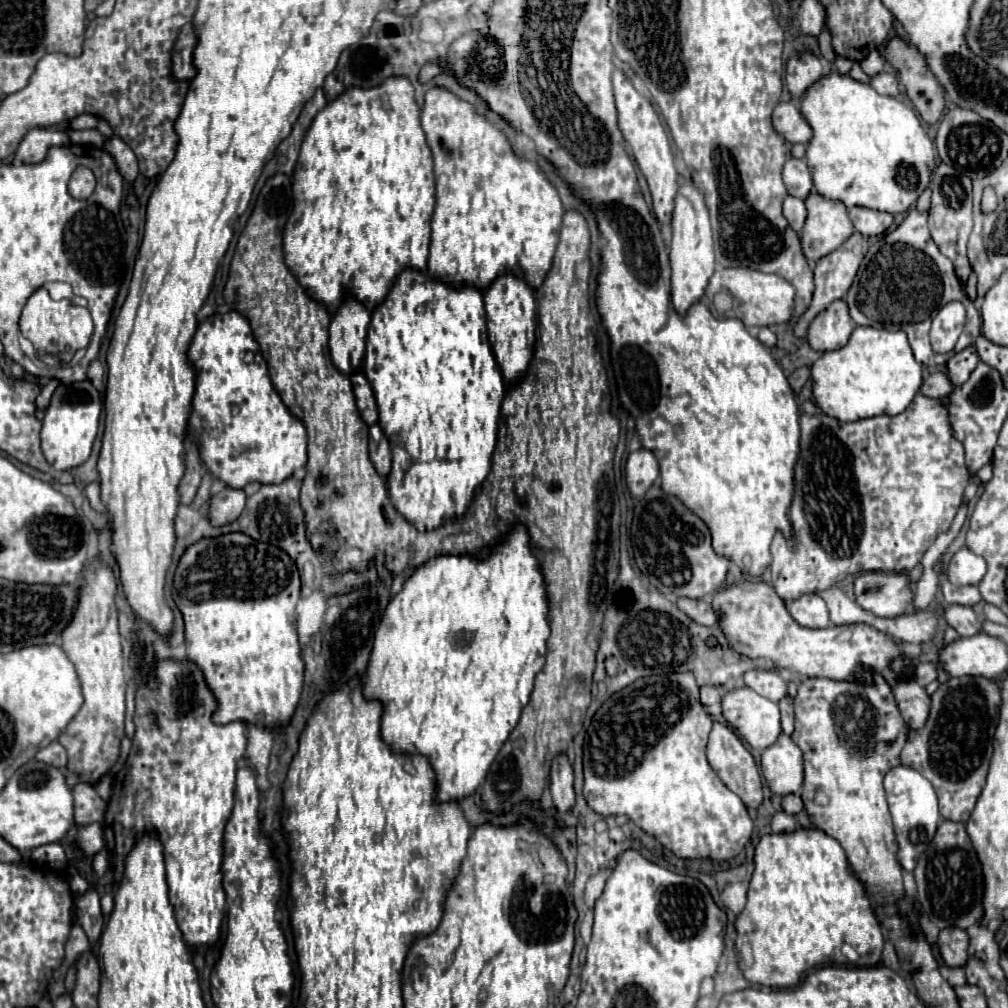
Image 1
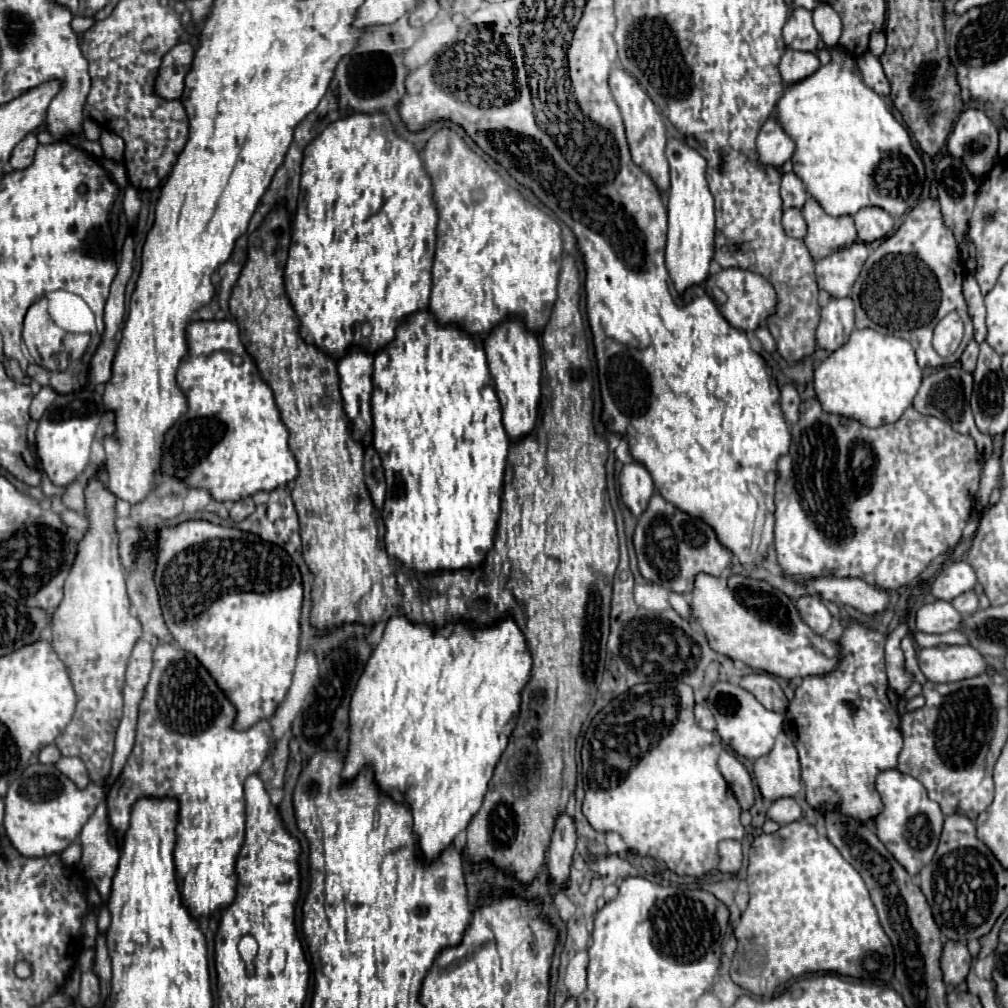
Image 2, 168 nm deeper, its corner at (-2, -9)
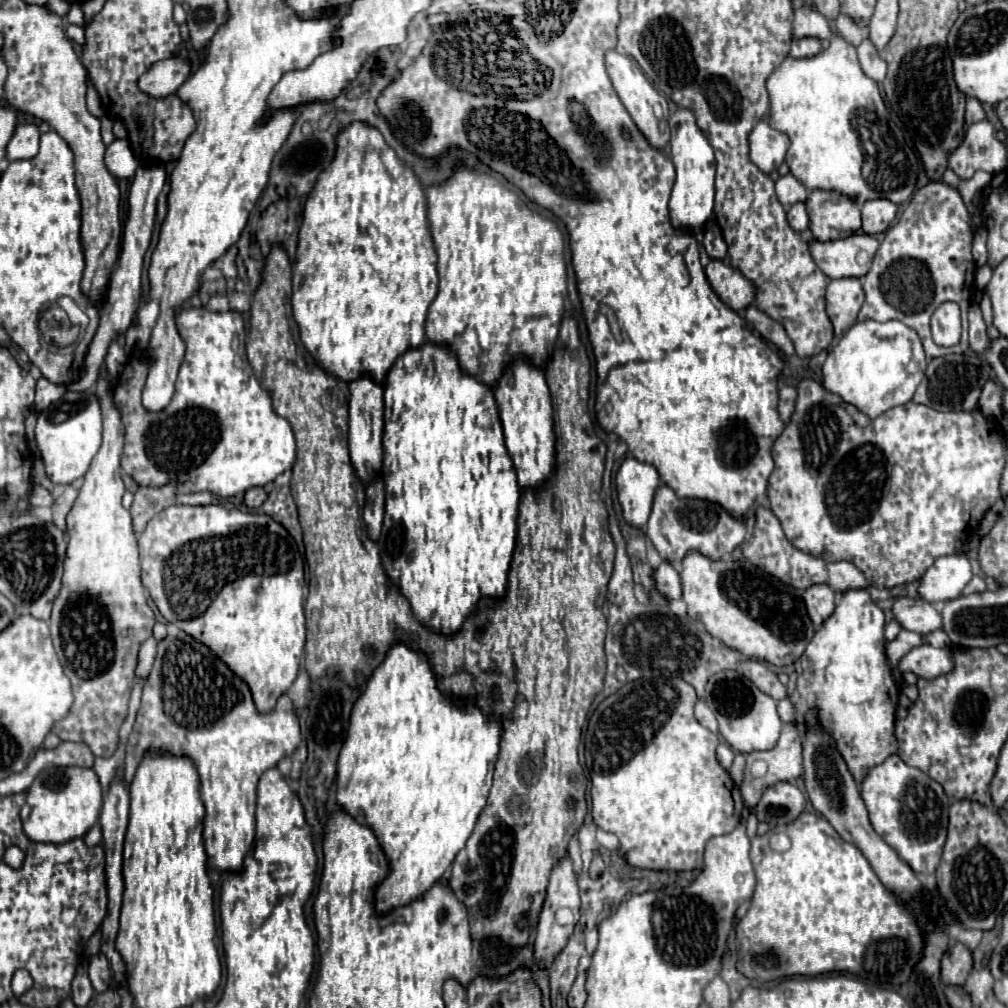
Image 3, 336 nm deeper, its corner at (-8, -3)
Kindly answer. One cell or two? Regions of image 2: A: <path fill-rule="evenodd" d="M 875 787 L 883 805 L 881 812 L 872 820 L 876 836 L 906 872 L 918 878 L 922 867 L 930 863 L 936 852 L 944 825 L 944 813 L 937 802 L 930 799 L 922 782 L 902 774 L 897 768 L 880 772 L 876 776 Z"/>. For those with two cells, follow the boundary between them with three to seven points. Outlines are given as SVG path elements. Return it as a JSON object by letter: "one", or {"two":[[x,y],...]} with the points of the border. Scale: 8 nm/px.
{"A":"one"}

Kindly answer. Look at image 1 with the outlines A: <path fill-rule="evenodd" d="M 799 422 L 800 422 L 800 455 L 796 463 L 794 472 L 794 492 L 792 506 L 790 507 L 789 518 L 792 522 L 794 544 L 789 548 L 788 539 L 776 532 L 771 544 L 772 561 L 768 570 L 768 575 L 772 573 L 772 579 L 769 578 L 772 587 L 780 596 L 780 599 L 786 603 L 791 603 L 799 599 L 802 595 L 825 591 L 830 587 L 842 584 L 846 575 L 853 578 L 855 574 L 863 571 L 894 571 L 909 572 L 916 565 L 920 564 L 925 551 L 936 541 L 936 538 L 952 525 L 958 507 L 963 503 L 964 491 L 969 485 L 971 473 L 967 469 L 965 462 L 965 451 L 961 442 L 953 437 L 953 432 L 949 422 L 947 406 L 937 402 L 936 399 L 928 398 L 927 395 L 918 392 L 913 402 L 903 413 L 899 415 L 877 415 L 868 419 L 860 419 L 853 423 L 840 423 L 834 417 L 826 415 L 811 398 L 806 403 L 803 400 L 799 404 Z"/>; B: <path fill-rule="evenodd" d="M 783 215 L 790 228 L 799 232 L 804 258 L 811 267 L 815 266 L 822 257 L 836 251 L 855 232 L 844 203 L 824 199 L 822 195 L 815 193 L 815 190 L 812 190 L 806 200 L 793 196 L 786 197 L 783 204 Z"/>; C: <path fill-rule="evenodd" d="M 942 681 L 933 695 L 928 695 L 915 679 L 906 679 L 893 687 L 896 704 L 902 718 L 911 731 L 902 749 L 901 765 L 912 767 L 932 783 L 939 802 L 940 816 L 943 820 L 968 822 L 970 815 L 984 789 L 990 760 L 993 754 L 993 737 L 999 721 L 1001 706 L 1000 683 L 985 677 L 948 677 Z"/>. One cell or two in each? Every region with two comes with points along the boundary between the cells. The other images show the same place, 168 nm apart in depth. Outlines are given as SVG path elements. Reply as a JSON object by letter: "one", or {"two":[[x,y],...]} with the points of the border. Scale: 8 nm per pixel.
{"A":"one","B":{"two":[[805,200],[806,217],[800,232]]},"C":{"two":[[931,696],[931,705],[927,719],[921,727],[911,730]]}}

